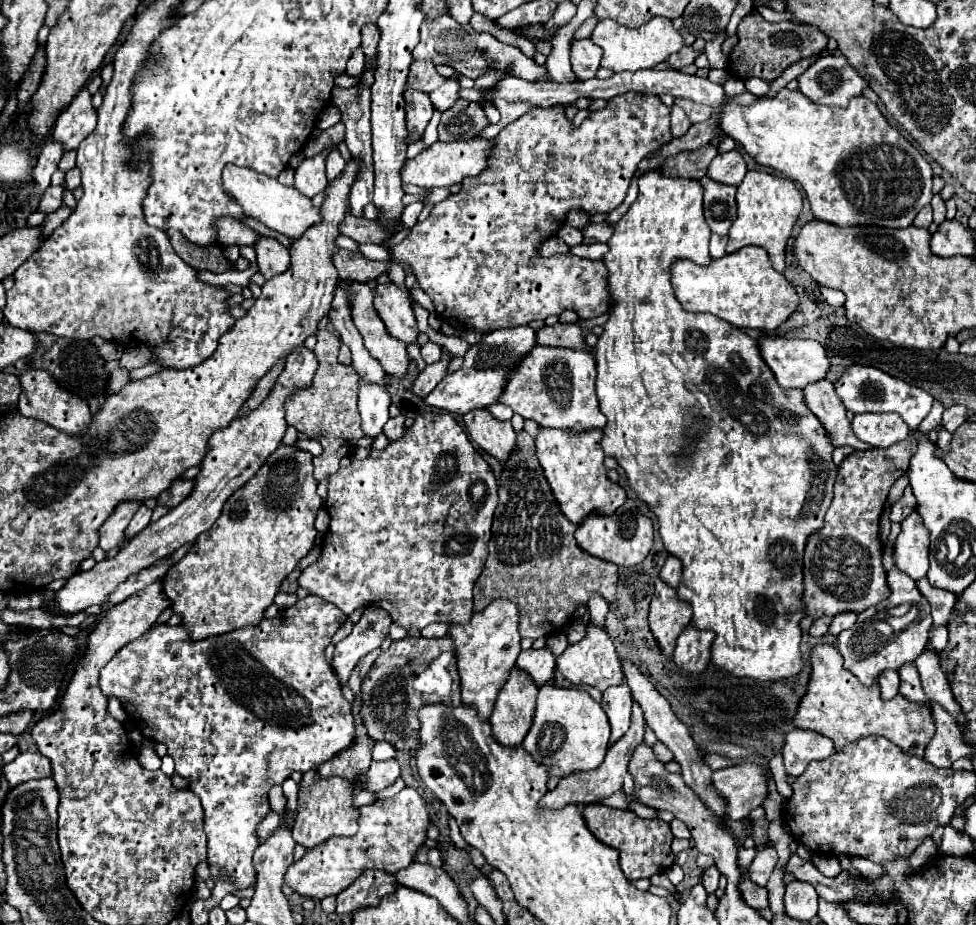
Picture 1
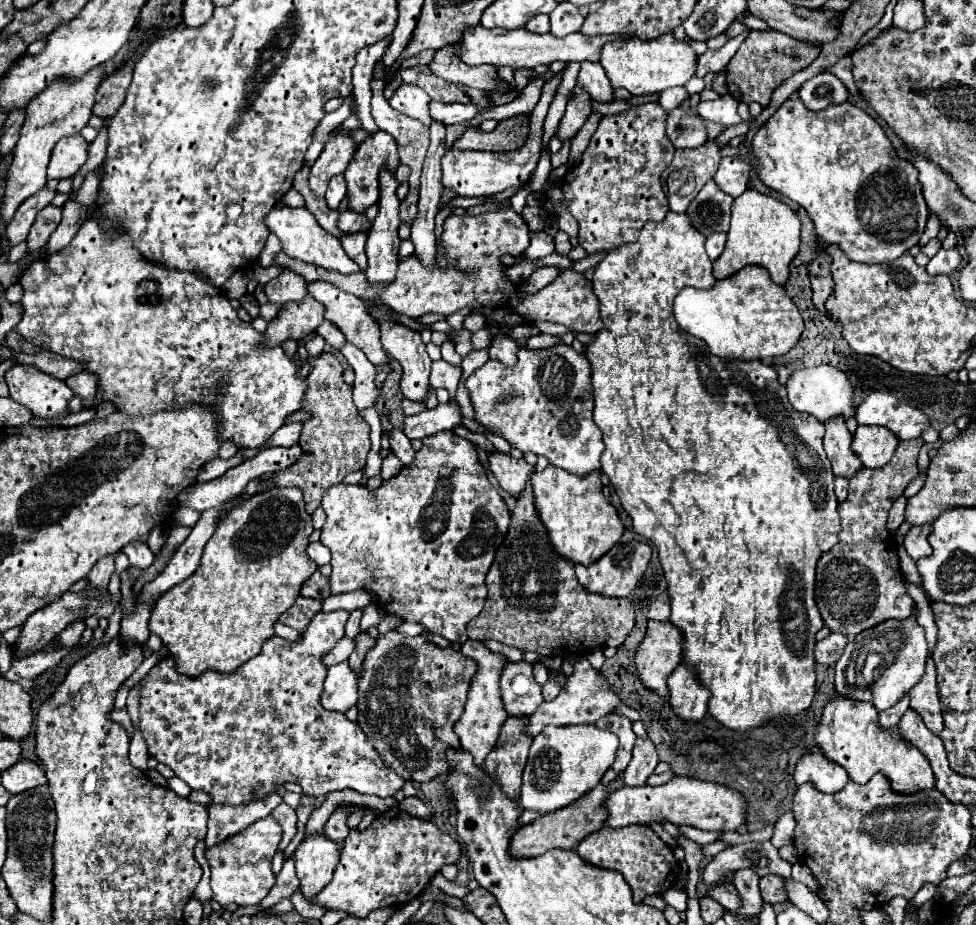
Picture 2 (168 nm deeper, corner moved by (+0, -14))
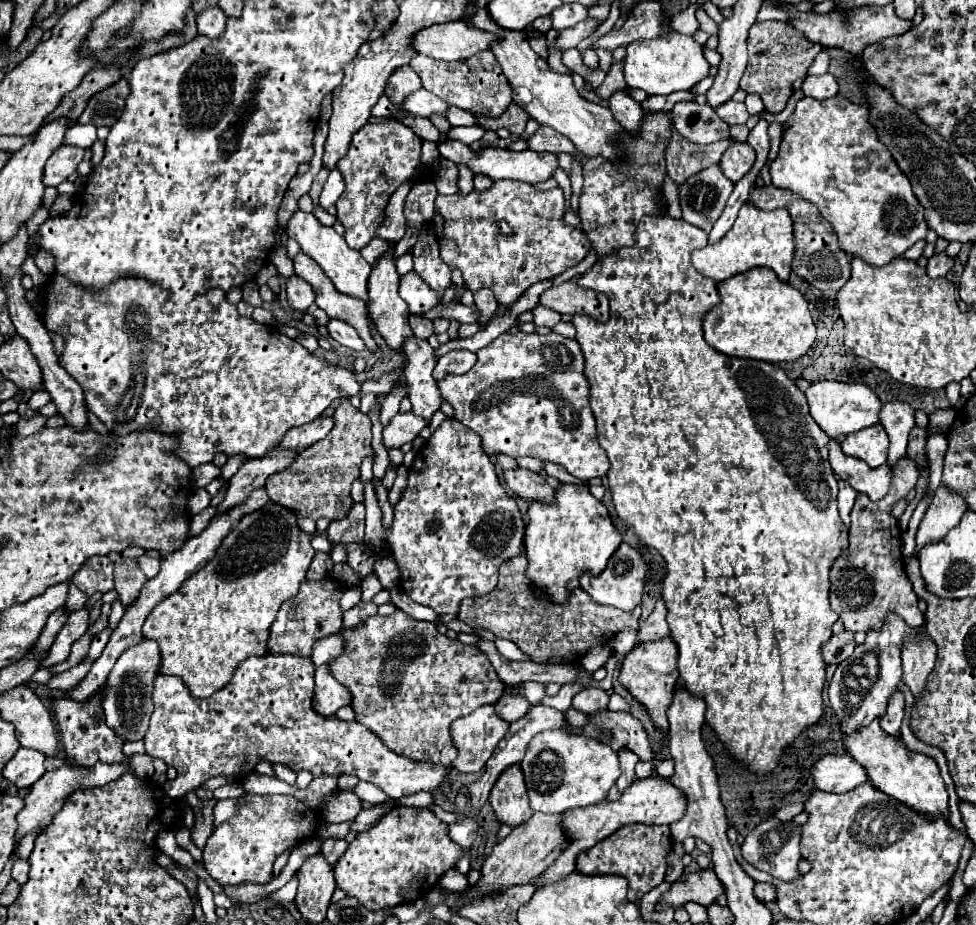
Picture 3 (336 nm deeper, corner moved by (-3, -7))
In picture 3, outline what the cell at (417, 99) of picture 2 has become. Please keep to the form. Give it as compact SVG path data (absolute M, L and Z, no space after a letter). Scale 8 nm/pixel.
M404 64L400 68L396 68L396 72L388 78L386 86L384 86L384 94L390 98L392 104L402 106L404 96L408 96L408 92L416 92L420 90L420 78L418 74L410 68L410 64Z

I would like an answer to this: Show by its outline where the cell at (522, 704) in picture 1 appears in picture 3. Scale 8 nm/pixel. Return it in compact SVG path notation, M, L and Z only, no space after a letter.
M512 766L500 774L490 792L490 804L500 824L516 828L530 820L534 812L528 806L528 794L520 766Z

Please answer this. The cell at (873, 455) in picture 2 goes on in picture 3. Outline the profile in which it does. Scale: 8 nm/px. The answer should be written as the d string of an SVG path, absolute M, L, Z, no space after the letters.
M880 424L872 428L864 428L860 432L852 432L842 442L842 452L846 456L864 460L870 468L876 468L886 462L888 434L884 434L884 428Z

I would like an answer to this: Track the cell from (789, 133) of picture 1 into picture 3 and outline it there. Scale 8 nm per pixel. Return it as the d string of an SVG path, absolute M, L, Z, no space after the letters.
M840 94L828 100L802 98L796 104L794 114L784 124L780 152L776 162L770 166L770 176L776 188L790 190L812 202L832 224L840 248L866 264L884 266L902 256L912 244L926 238L928 226L924 222L924 208L916 200L908 178L900 172L890 152L878 140L874 126L868 122L868 108L852 104Z

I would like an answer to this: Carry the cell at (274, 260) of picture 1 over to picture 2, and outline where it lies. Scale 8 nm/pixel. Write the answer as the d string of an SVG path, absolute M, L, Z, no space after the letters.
M283 269L281 275L271 279L265 285L265 295L271 303L287 303L287 301L299 301L301 297L307 295L307 281L301 279L301 275Z

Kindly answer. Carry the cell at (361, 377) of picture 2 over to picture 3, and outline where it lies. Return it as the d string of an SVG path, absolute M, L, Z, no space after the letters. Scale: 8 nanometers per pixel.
M332 318L332 320L328 320L326 326L328 326L330 336L332 336L336 342L340 342L342 346L348 346L348 348L352 348L352 350L364 350L364 348L366 348L364 342L362 342L362 338L358 336L358 332L356 332L350 324Z

